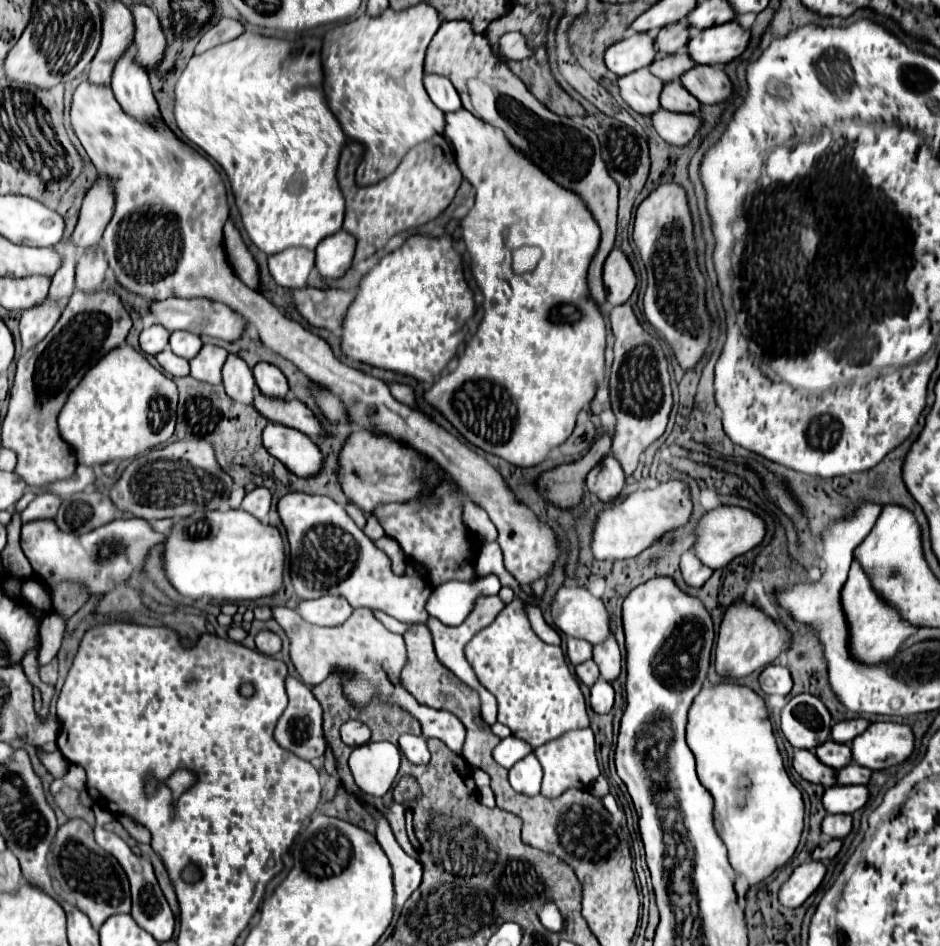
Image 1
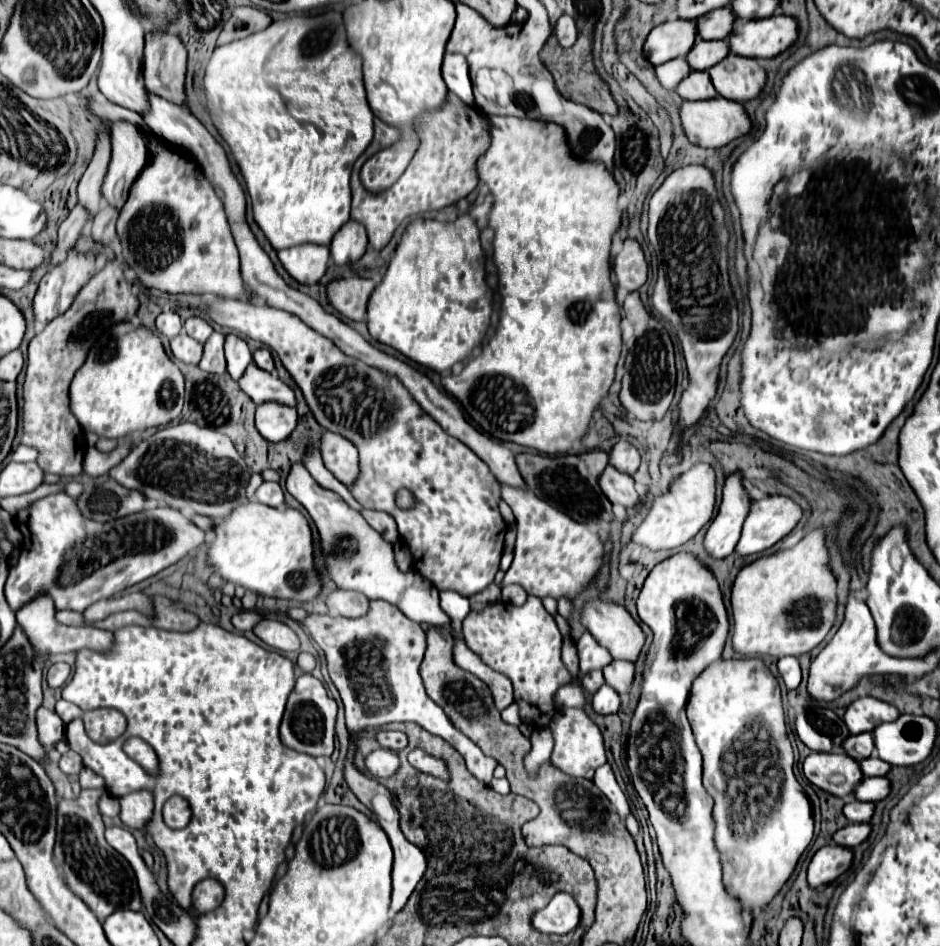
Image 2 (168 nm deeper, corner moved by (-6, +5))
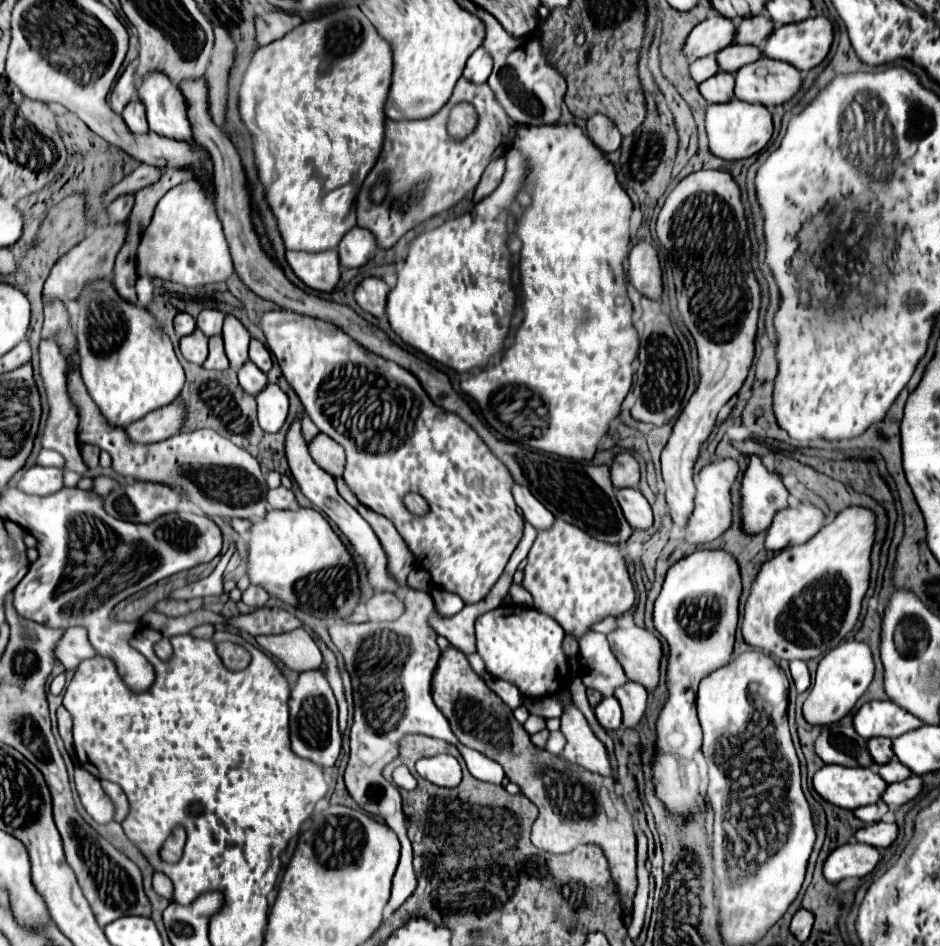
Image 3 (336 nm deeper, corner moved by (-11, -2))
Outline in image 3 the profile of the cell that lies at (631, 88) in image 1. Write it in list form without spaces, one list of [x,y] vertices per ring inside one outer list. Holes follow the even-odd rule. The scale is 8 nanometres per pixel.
[[[715,56],[699,58],[699,60],[695,60],[695,62],[689,64],[689,76],[691,76],[691,80],[695,80],[697,84],[701,84],[701,82],[707,80],[707,78],[711,78],[713,74],[717,74]]]

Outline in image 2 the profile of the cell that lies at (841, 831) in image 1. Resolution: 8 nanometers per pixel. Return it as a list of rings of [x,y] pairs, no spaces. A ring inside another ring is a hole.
[[[848,801],[844,805],[844,815],[852,823],[868,823],[874,815],[874,803],[864,803],[864,801]]]

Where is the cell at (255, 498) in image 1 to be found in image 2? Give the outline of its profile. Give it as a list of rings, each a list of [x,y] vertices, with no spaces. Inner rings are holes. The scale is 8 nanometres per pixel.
[[[262,483],[256,491],[256,499],[260,503],[266,503],[270,507],[276,507],[276,509],[284,509],[286,503],[284,503],[284,491],[278,483]]]

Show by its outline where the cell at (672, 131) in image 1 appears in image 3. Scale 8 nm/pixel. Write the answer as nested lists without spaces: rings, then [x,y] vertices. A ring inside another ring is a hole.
[[[733,98],[725,104],[709,104],[705,110],[705,130],[709,138],[709,150],[721,160],[741,160],[749,158],[765,148],[773,134],[771,112],[759,104],[741,102]]]

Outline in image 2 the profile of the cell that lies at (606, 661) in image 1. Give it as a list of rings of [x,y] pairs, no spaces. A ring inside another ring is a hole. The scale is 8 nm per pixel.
[[[612,661],[604,669],[604,681],[612,689],[616,689],[620,695],[628,693],[634,681],[634,665],[628,661]]]

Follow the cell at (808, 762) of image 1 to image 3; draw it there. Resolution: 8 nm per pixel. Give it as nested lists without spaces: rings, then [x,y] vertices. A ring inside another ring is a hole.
[[[825,764],[821,770],[815,772],[813,786],[817,794],[827,802],[839,808],[855,810],[859,806],[877,802],[887,782],[879,780],[877,772],[873,772],[871,768]]]

